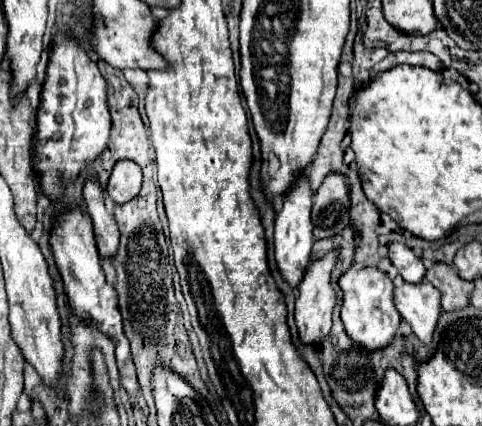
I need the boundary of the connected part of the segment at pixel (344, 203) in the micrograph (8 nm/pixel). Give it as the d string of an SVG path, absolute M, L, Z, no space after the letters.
M331 172L313 194L313 236L329 238L339 234L349 224L349 178L341 172Z

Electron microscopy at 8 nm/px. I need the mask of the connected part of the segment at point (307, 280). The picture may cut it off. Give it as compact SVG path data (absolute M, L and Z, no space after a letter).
M329 250L325 256L311 260L309 270L305 272L301 284L297 286L299 296L295 300L295 322L297 322L299 336L303 342L319 344L323 340L323 336L331 330L331 312L337 302L337 294L331 284L331 274L333 274L333 268L337 266L337 262L339 262L339 250Z

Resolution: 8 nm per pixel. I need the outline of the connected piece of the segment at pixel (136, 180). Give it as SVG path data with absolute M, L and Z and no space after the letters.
M119 160L109 176L107 194L117 202L129 202L141 190L141 168L131 160Z

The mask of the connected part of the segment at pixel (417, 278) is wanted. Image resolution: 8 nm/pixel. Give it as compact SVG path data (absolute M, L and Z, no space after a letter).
M401 242L389 244L389 258L407 282L419 284L425 278L423 260L411 248L407 248L405 244L401 244Z

